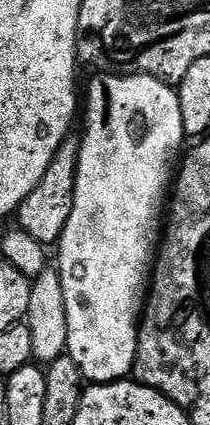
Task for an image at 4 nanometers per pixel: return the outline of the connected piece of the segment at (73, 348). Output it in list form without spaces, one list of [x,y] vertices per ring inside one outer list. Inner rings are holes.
[[[97,73],[89,83],[89,92],[83,95],[83,115],[85,111],[85,136],[80,136],[81,152],[77,166],[75,181],[75,197],[71,209],[71,221],[67,221],[67,229],[61,235],[59,250],[61,250],[61,284],[63,297],[67,305],[67,353],[79,365],[82,376],[90,384],[115,383],[124,380],[132,372],[135,353],[137,352],[137,328],[147,302],[147,288],[155,270],[155,260],[159,244],[163,238],[163,216],[167,211],[167,196],[171,191],[171,176],[175,164],[182,154],[181,142],[187,139],[183,129],[183,113],[179,113],[179,97],[176,90],[162,79],[150,75],[115,75],[112,73]]]

